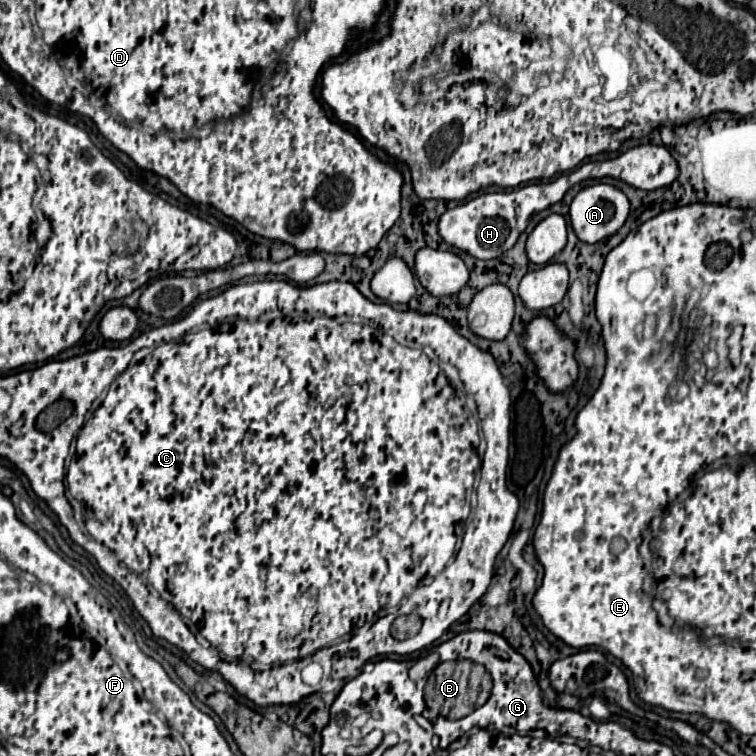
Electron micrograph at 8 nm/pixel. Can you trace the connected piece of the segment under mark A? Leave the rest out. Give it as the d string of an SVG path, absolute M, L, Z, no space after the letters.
M596 183L590 187L584 187L572 201L570 205L570 223L578 235L580 241L584 243L596 243L602 241L604 237L614 235L626 221L630 211L628 197L614 185L608 183Z

